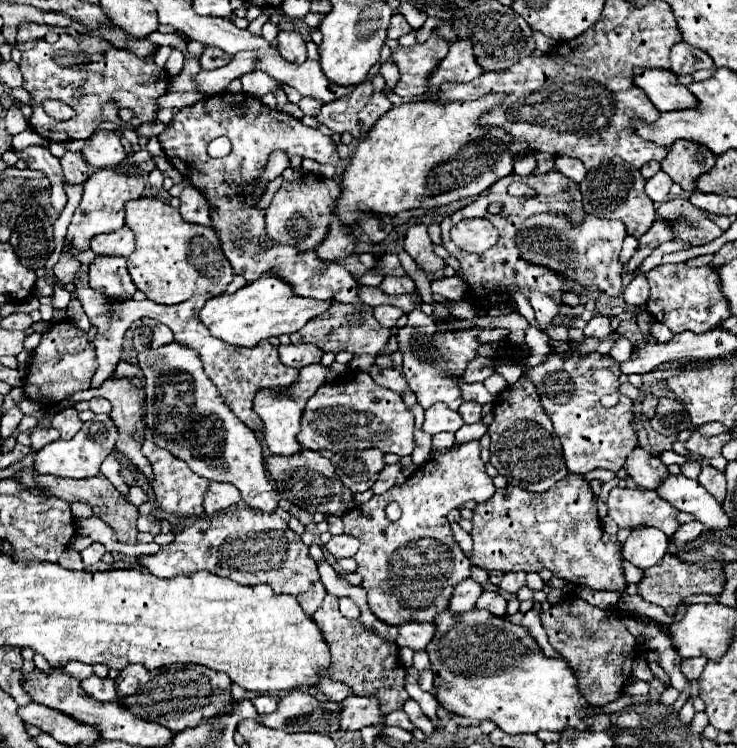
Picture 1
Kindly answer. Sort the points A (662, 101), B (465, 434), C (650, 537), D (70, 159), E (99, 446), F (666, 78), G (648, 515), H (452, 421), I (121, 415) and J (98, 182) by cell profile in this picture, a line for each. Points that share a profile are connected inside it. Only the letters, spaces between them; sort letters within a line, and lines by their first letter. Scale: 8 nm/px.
A F
B
C
D
E
G
H
I
J

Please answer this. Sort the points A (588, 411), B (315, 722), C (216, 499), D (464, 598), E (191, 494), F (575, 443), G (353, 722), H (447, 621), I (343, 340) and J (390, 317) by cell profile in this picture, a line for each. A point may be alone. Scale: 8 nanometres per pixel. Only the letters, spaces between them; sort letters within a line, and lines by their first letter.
A F
B
C
D
E
G
H
I
J

